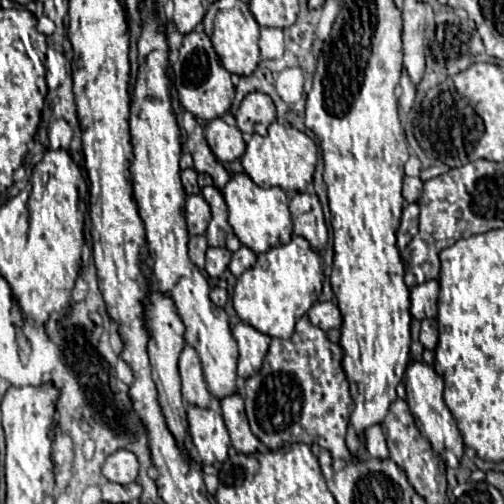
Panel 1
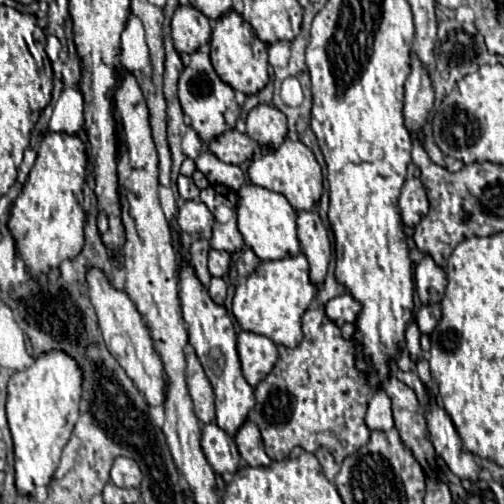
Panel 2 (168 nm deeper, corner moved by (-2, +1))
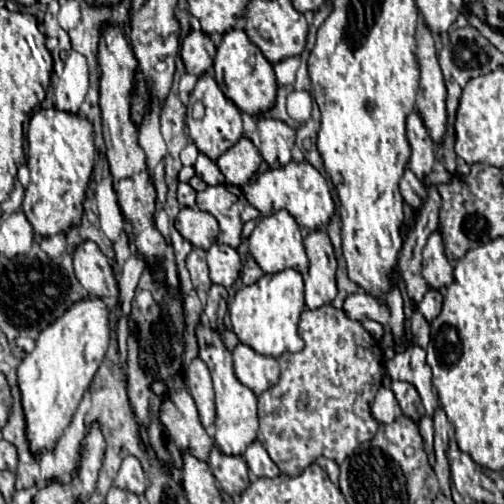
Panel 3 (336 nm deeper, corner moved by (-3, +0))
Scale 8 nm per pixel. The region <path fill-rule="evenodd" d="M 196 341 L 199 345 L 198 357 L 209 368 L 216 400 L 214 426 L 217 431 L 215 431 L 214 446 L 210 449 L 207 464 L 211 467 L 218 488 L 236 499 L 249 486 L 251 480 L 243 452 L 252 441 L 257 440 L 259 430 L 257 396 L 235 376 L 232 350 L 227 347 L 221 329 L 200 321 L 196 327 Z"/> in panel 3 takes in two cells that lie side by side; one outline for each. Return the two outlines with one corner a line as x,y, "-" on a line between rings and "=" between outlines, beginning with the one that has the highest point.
202,321
196,327
196,341
199,345
199,358
207,364
212,378
216,400
216,418
214,422
214,445
218,445
226,455
243,456
252,441
257,440
259,430
257,396
249,387
243,385
233,369
232,350
226,344
223,331
211,327
=
218,445
210,449
207,464
215,476
215,482
222,492
236,499
249,486
251,474
243,456
226,455

